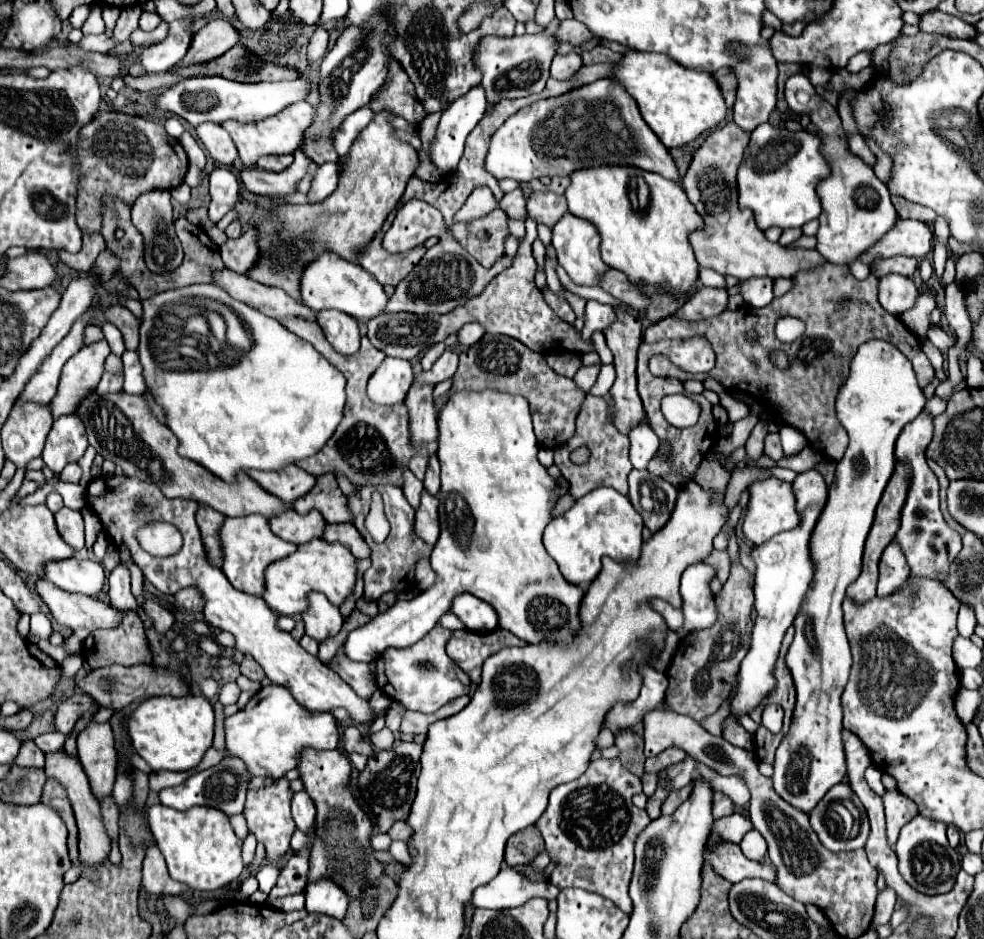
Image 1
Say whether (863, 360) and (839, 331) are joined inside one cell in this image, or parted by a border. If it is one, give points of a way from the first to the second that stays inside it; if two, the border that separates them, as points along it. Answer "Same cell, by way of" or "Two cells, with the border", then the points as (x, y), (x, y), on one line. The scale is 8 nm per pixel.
Two cells, with the border (845, 381), (849, 377), (850, 363), (853, 356), (857, 353), (859, 346), (862, 346), (869, 340), (882, 340)

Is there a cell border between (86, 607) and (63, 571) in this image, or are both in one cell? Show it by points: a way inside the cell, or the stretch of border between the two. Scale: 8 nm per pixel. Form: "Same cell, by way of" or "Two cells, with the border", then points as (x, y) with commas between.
Two cells, with the border (42, 577), (54, 582), (59, 588), (67, 592), (98, 598)

